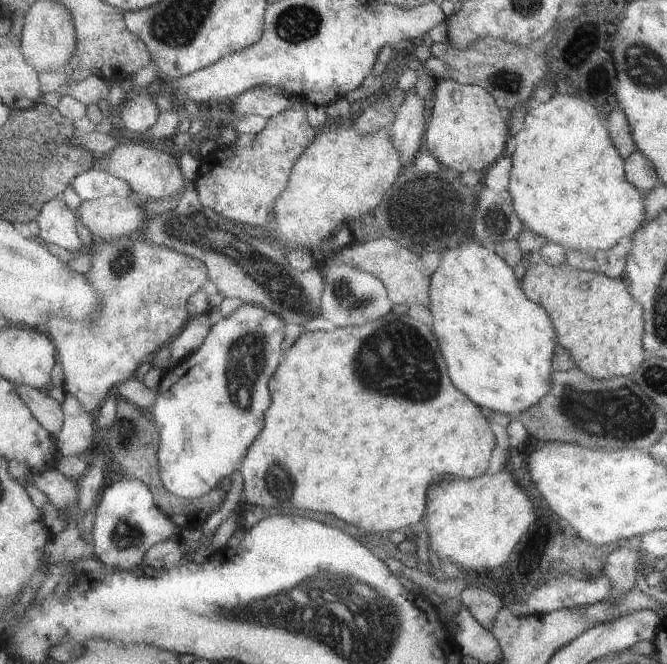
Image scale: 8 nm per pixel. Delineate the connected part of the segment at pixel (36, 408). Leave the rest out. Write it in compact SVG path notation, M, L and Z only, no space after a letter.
M31 385L17 386L17 392L32 410L33 416L55 437L64 427L65 415L59 402L47 390L36 389Z

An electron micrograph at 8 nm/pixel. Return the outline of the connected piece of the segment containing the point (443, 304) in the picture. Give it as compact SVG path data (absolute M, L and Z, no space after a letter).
M475 241L446 248L430 278L431 310L435 316L433 330L441 342L441 350L449 362L449 374L453 382L457 382L457 388L469 394L477 406L513 419L543 401L552 389L557 332L548 310L523 294L513 267L493 249Z

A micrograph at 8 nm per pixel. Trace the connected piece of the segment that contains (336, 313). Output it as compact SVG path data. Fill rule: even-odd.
M329 258L323 267L324 293L321 308L323 318L340 327L362 327L371 320L385 318L391 312L392 300L381 280L358 268Z

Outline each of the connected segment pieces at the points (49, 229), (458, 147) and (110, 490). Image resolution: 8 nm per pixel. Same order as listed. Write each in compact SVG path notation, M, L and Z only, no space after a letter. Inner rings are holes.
M63 197L49 201L39 217L39 238L45 243L55 244L65 250L81 248L77 232L78 217L63 200Z
M453 78L442 79L437 82L432 97L434 105L424 138L424 150L431 153L439 164L445 165L459 174L468 170L486 172L501 155L508 153L508 150L511 149L512 137L509 122L503 117L502 109L496 98L484 86L460 83Z
M121 480L111 483L101 497L101 502L97 506L97 514L91 520L93 528L89 532L94 542L94 554L99 558L104 566L117 571L133 571L144 565L144 560L149 549L165 541L178 541L183 530L168 514L161 510L161 507L153 498L153 490L147 488L141 480Z

